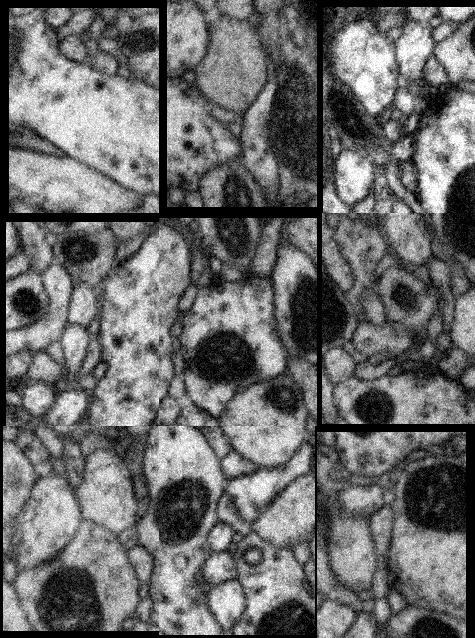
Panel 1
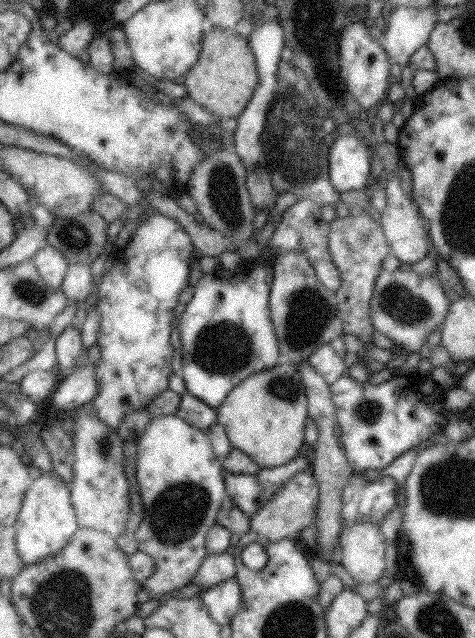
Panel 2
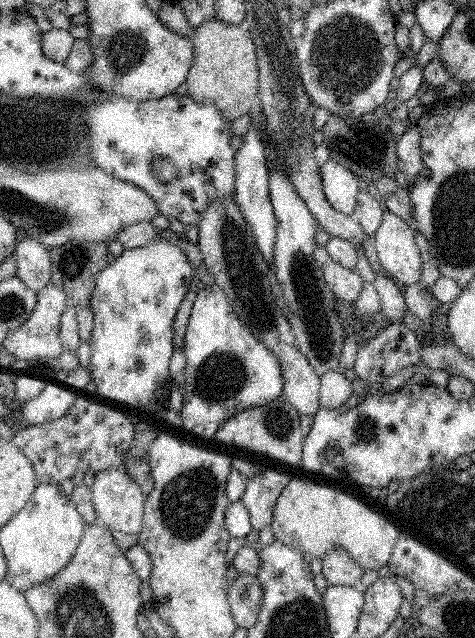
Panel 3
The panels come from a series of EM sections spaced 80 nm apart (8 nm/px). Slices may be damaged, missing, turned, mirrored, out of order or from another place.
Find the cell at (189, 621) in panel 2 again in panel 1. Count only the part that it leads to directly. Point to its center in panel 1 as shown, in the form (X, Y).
(183, 478)

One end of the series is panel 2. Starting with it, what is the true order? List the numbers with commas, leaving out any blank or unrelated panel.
2, 1, 3

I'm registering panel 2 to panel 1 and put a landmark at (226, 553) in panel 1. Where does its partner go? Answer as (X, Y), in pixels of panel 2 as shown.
(228, 556)

